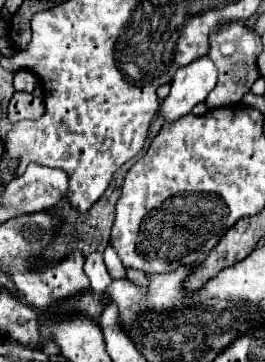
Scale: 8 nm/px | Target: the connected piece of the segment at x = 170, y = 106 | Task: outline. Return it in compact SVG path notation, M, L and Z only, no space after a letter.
M209 56L193 60L189 66L177 70L171 80L171 92L163 100L161 116L165 120L177 120L191 112L199 102L205 102L207 94L217 84L217 66Z

